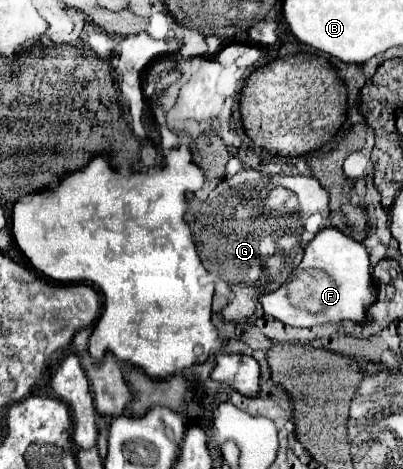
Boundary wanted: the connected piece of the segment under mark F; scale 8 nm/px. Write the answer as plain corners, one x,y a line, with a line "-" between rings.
324,228
306,246
304,260
278,294
262,296
264,312
288,326
300,328
342,320
362,324
366,320
368,306
376,300
368,264
368,252
360,242
338,232
336,228

